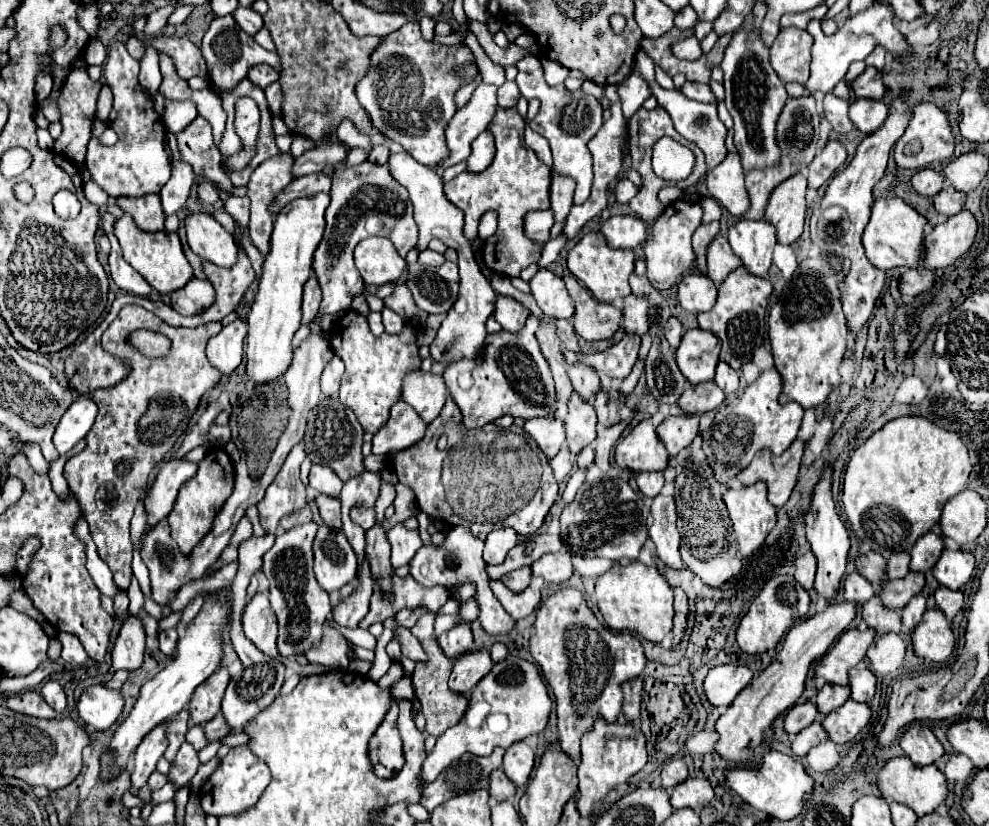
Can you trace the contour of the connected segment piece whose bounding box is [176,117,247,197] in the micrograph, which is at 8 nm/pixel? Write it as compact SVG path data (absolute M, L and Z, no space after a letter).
M197 117L195 123L187 125L176 136L183 161L187 161L199 177L215 183L223 193L237 197L247 195L247 187L231 187L231 179L227 179L227 173L221 169L221 153L213 143L211 123L207 119Z

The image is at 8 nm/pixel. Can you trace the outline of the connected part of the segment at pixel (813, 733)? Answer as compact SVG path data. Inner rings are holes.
M815 721L815 723L811 723L809 727L805 727L805 729L795 737L795 741L791 743L791 749L793 749L795 755L803 757L803 755L807 755L807 751L809 751L811 747L815 747L815 745L819 745L819 743L823 743L823 741L827 741L827 731L823 731L821 721Z

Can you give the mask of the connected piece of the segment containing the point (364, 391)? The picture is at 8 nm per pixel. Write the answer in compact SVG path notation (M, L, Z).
M347 311L331 331L331 349L345 363L345 379L341 381L339 401L353 407L357 421L365 431L377 433L381 425L389 419L389 409L401 397L401 383L407 373L421 365L417 347L415 347L417 329L405 329L401 335L375 337L369 329L369 323L357 311Z

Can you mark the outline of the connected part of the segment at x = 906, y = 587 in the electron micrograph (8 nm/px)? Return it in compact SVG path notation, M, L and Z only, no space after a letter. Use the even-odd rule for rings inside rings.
M909 571L903 579L887 581L879 597L889 609L897 609L897 607L903 607L911 597L919 595L923 587L925 587L925 575Z

